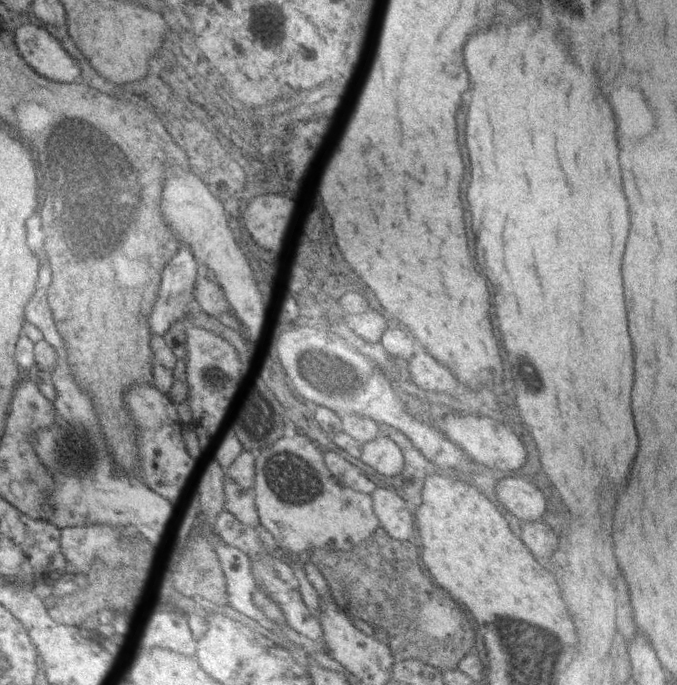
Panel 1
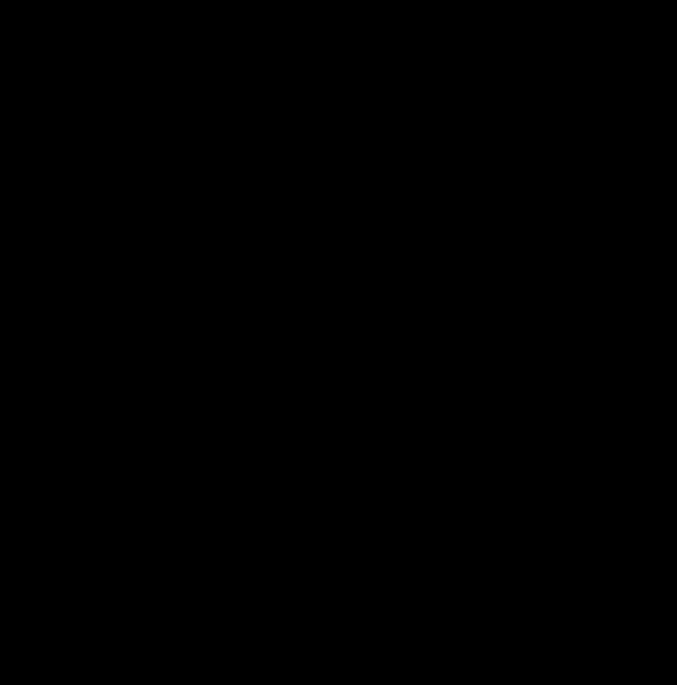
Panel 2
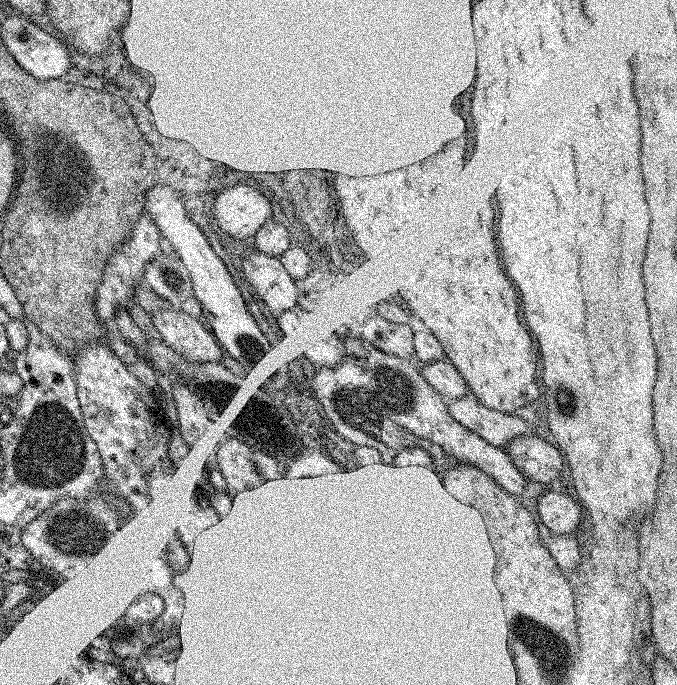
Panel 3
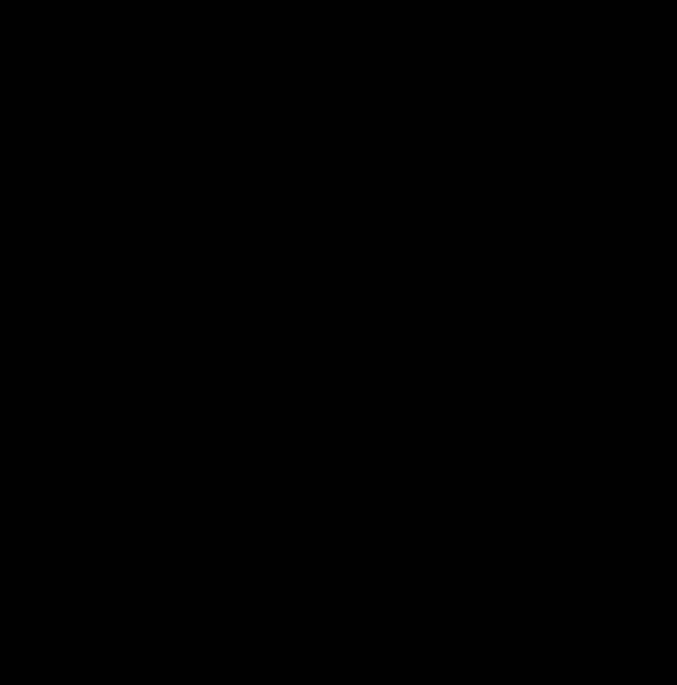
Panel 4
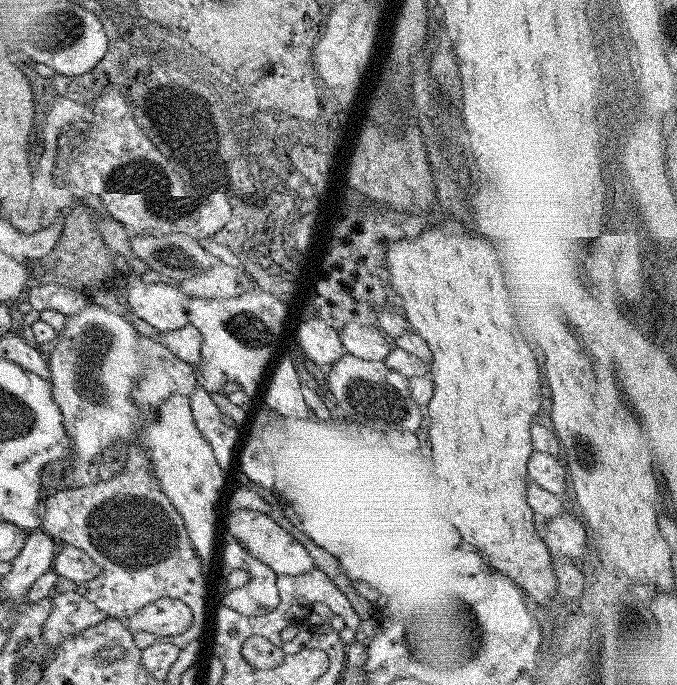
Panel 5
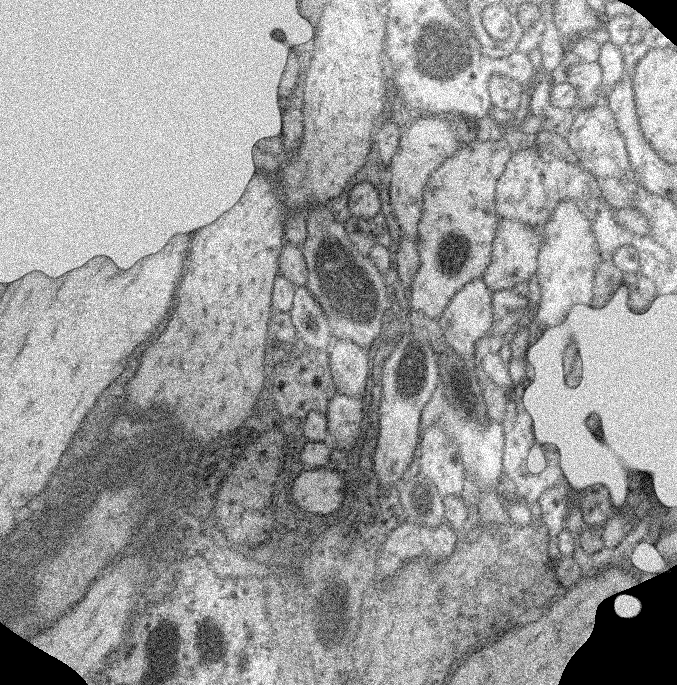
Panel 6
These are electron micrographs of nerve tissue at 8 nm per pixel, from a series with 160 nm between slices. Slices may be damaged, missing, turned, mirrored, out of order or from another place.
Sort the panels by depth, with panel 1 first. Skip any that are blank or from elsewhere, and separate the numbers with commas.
1, 3, 6, 5

